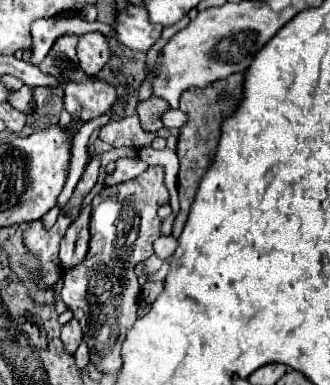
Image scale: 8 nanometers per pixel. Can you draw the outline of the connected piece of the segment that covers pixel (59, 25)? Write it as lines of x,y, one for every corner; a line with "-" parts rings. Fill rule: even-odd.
66,17
38,19
38,21
34,21
34,27
30,31
32,31
32,49
30,49
30,57
28,57
30,65
40,65
60,35
68,35
68,33
84,35
88,31
100,31
104,35
114,37
112,25
104,25
98,21
88,23
80,17
74,17
74,19
66,19

